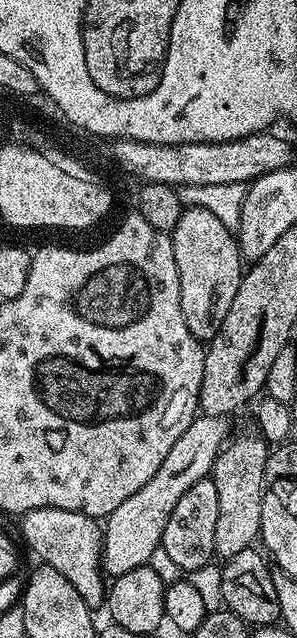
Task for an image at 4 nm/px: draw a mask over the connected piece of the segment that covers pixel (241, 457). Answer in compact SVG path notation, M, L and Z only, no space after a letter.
M234 434L213 463L211 478L215 493L219 496L219 517L215 521L215 555L221 561L235 557L235 553L243 553L243 549L254 546L261 533L265 470L271 447L260 434L252 434Z

